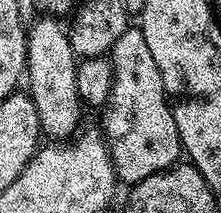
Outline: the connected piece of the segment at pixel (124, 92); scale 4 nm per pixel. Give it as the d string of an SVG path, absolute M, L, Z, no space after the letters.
M128 28L119 36L111 49L111 61L113 63L113 91L111 100L103 107L105 115L99 123L103 131L103 137L109 146L109 155L113 161L113 167L118 179L122 183L132 184L147 180L147 176L155 176L164 170L170 170L178 165L182 157L181 141L179 140L179 128L175 128L175 116L171 99L165 93L163 76L159 76L159 68L147 49L147 40L143 40L143 32L139 28Z

